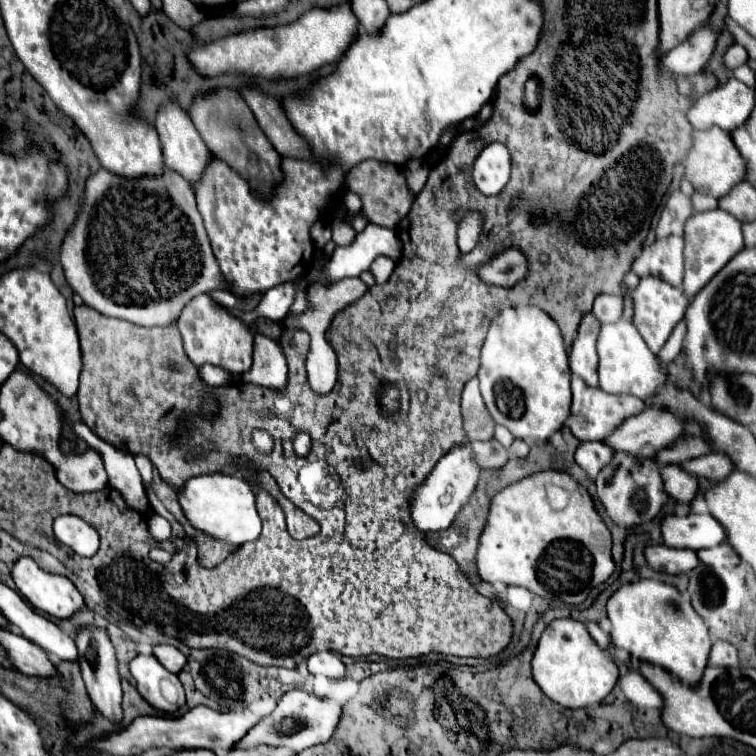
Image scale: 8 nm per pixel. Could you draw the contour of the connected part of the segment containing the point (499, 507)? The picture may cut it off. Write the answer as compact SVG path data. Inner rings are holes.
M539 471L519 479L517 483L511 483L493 497L489 521L483 529L481 545L477 551L477 567L481 577L489 583L501 581L505 585L521 585L539 597L577 605L587 599L591 587L601 585L615 569L611 559L611 533L597 513L589 491L575 477L565 471Z

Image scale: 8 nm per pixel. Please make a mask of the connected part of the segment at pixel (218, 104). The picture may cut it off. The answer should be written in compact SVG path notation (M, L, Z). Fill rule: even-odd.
M223 87L195 97L189 115L209 151L227 161L237 173L241 173L241 177L245 177L253 185L253 189L267 195L281 181L281 155L273 149L273 145L257 125L251 109L233 87Z

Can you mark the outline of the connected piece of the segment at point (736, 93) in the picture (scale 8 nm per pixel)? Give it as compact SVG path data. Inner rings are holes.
M733 75L725 85L717 85L711 93L701 97L687 113L695 129L711 129L713 125L733 131L743 125L755 107L755 89L747 87Z

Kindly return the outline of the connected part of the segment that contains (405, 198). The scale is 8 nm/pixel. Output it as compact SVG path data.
M363 161L361 165L353 167L347 177L347 189L355 191L363 199L363 211L369 223L381 227L395 227L401 217L405 217L413 203L413 193L407 187L405 173L399 165L389 165L381 161Z

